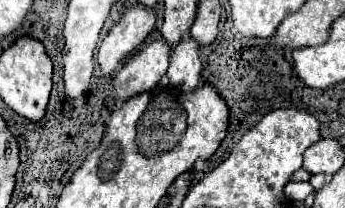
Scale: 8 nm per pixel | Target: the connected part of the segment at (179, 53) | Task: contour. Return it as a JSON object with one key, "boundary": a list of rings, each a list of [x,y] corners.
{"boundary":[[[186,34],[178,42],[178,46],[172,48],[170,68],[166,76],[170,78],[170,84],[174,88],[182,92],[190,92],[200,82],[200,70],[202,70],[200,46],[198,42],[194,42],[194,38],[190,38],[190,34]]]}

